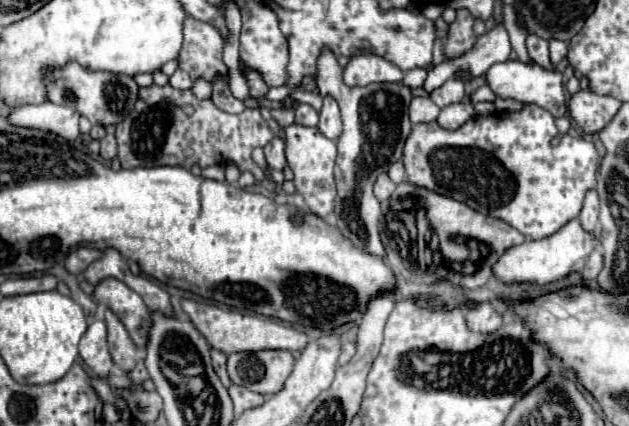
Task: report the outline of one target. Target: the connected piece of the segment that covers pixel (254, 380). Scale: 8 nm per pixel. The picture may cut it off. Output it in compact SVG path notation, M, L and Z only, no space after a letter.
M287 350L237 352L227 360L227 370L233 384L263 396L277 394L291 374L295 358Z

